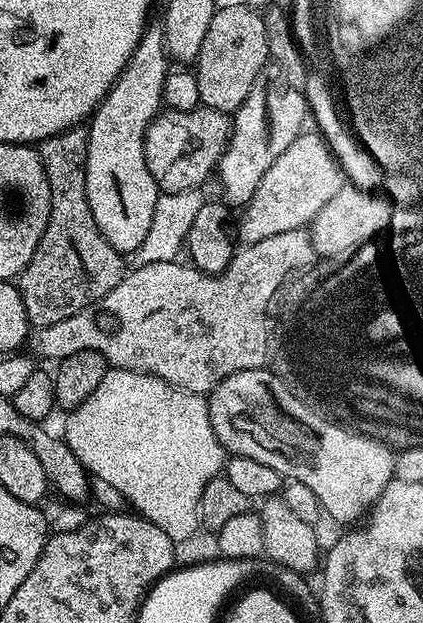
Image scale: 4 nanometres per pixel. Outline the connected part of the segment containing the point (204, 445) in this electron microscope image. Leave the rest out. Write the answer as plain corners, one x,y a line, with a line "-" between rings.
106,369
99,388
75,409
68,411
63,440
75,452
85,469
97,480
105,480
117,488
124,501
140,517
155,523
174,544
185,542
199,527
198,510
203,490
212,478
224,471
227,455
211,428
208,401
195,394
195,400
179,410
177,416
171,414
171,402
181,389
167,380
153,374
141,374
138,370

